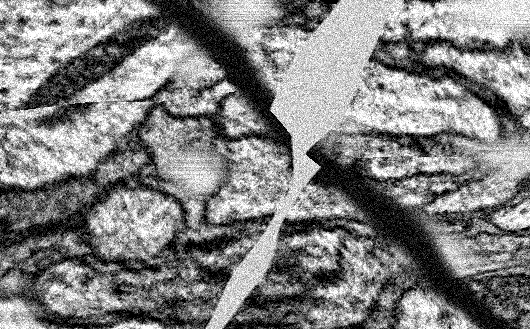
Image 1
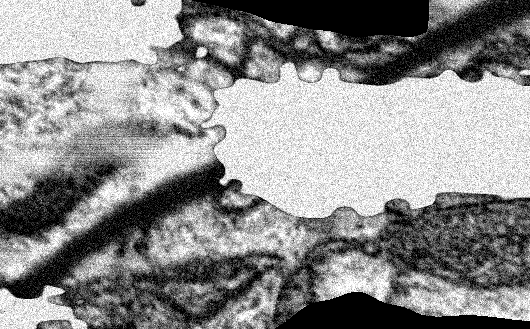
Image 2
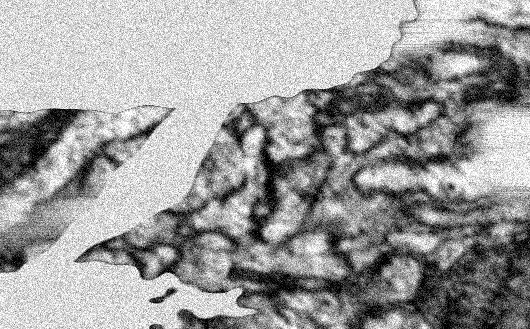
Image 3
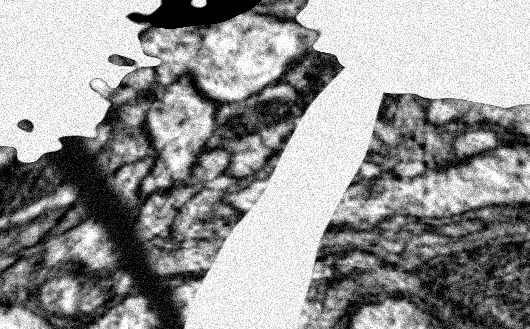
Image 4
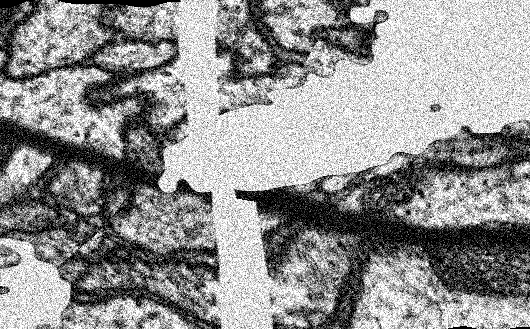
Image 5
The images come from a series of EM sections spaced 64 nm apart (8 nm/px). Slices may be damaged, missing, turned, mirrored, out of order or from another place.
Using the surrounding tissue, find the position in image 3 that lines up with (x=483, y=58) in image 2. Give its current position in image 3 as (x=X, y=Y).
(x=495, y=103)

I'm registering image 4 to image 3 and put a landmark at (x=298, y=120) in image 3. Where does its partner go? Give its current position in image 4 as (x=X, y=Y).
(x=203, y=137)

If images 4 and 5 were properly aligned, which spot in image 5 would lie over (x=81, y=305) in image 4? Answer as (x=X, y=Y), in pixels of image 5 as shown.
(x=85, y=283)

